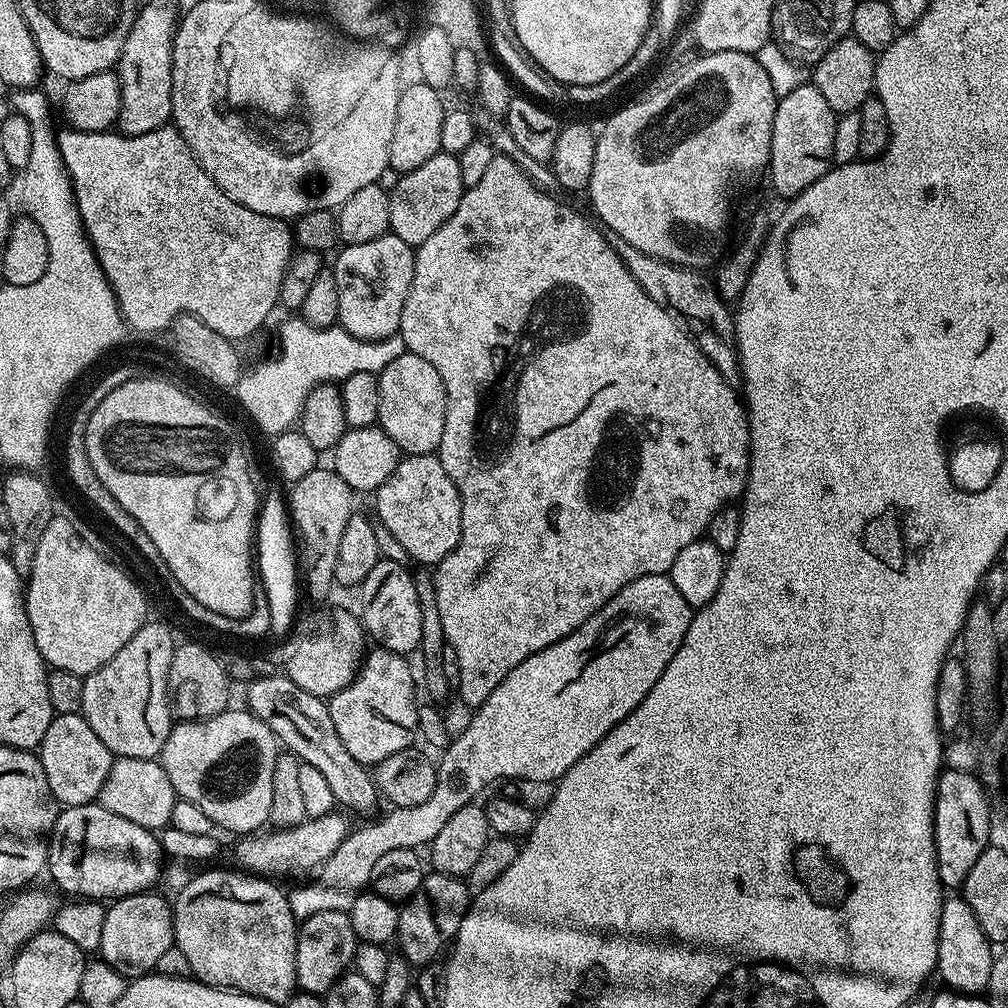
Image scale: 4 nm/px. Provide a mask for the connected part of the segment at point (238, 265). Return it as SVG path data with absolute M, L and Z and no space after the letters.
M174 126L150 130L146 134L137 136L125 136L116 130L67 131L61 131L57 135L56 145L64 163L64 169L68 171L68 177L72 179L72 192L76 196L76 205L84 223L84 232L88 235L88 241L92 243L92 251L96 253L96 263L100 265L104 277L108 279L108 285L112 288L112 293L116 296L116 305L120 307L120 314L124 317L125 325L136 334L159 334L171 327L177 316L187 314L206 322L210 330L222 334L233 342L241 342L240 340L246 339L247 336L254 335L267 322L268 315L274 310L277 311L280 303L282 274L286 274L286 266L294 251L293 229L283 220L266 214L254 214L254 210L246 210L246 206L231 200L206 174L206 170L196 161L196 157L186 146L182 134Z

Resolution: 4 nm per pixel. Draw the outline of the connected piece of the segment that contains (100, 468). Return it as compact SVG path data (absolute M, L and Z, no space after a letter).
M149 378L127 380L118 390L104 392L102 402L98 402L98 410L90 414L90 422L86 422L84 441L86 442L86 454L90 458L90 466L94 466L94 474L106 486L106 490L115 498L119 506L142 526L146 538L154 542L158 554L162 558L167 575L172 576L182 586L190 598L202 602L206 610L214 614L222 614L231 620L242 620L250 614L254 598L258 595L258 584L254 579L254 537L258 523L258 496L256 500L256 484L248 473L248 464L240 453L240 448L228 437L226 429L220 425L220 420L208 408L203 408L189 393L183 393L177 386L168 383L164 378Z

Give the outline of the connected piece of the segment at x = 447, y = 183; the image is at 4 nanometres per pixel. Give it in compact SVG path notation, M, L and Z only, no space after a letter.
M436 152L434 158L422 162L422 166L403 173L400 181L388 193L391 235L402 238L402 242L413 246L426 242L426 238L430 238L430 234L434 234L434 230L438 230L438 226L442 226L442 222L446 222L446 218L450 218L450 214L458 210L458 202L464 196L464 190L459 156L452 156L449 152Z

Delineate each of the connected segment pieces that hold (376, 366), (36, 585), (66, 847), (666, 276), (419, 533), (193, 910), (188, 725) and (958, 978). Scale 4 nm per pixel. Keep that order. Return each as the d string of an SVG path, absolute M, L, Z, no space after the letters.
M304 319L288 320L280 328L276 353L241 375L234 389L248 416L268 435L275 438L299 421L300 411L309 396L321 384L336 384L350 374L380 373L405 351L404 339L398 334L385 340L359 340L345 328L315 328Z
M60 514L53 515L38 541L32 572L26 577L24 605L44 663L82 677L106 666L146 623L148 612L139 586L95 552Z
M99 802L83 804L82 806L74 806L73 808L64 808L57 815L56 825L52 827L52 835L48 841L48 862L46 865L47 875L52 875L52 880L64 892L69 892L72 898L87 898L90 900L99 900L101 902L115 902L121 896L136 896L140 892L149 891L153 886L152 880L156 880L160 876L160 860L162 861L162 849L157 833L151 828L143 828L134 822L126 822L126 818L118 818L118 814L110 814L110 810L103 808Z
M612 233L607 235L607 240L646 294L667 306L682 320L684 318L686 330L699 349L706 354L728 385L739 387L742 378L735 346L735 319L729 305L718 295L715 281L699 269L680 268L676 264L663 263L661 259L644 254L625 239Z
M405 455L398 462L394 474L382 482L382 486L374 493L376 499L375 519L384 523L384 528L396 539L396 544L412 560L420 566L435 566L446 558L458 546L458 538L462 530L462 502L454 482L450 482L450 474L442 466L439 455L427 456Z
M216 868L213 872L200 872L180 893L176 896L176 904L172 908L172 930L174 933L175 947L186 954L190 962L192 976L202 984L213 984L216 988L226 988L234 992L245 992L248 996L257 996L263 1000L274 1002L278 1006L287 1005L293 992L297 991L296 982L296 933L298 931L298 921L288 905L288 898L285 889L280 889L279 883L273 882L268 878L261 878L255 874L245 874L243 871L223 872Z
M225 710L205 720L186 720L172 725L164 748L158 757L166 770L166 778L174 786L177 797L194 803L210 818L217 828L236 834L256 834L268 824L270 797L274 792L274 762L278 755L278 741L270 726L258 719L253 712Z
M949 895L942 906L940 919L936 959L938 976L941 976L946 982L944 984L954 992L980 994L987 989L990 982L993 959L993 945L989 944L986 934L982 934L982 926L978 926L978 918L974 918L974 910L970 910L963 895Z

